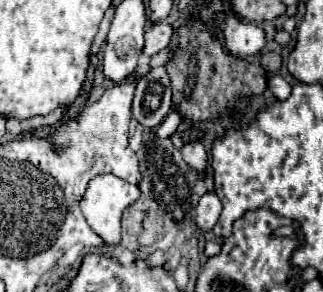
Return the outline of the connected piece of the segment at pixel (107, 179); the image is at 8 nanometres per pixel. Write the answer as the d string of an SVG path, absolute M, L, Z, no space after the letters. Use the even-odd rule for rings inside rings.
M98 175L88 183L80 201L80 209L96 235L106 243L120 243L122 211L140 197L138 185L132 185L116 175Z

